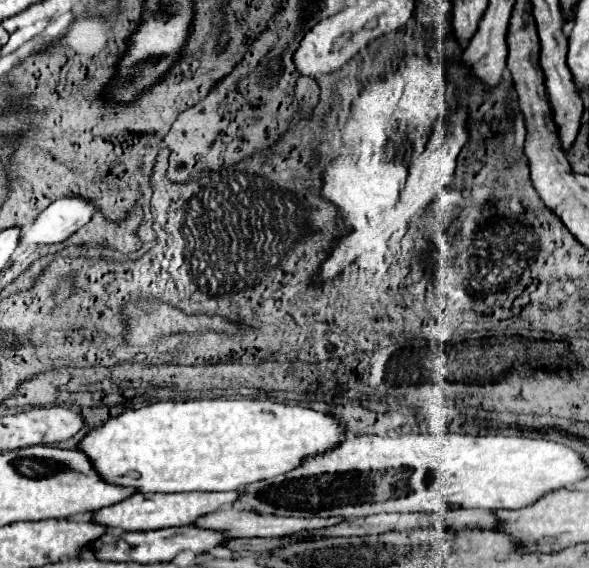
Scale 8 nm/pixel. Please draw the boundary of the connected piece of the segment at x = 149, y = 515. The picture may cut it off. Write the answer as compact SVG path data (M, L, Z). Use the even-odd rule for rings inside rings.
M240 491L230 493L184 493L184 495L134 495L126 499L124 503L116 503L112 507L106 507L102 511L94 513L94 519L108 529L120 529L120 531L152 531L152 529L164 529L164 527L180 527L180 525L192 525L198 517L204 517L208 513L218 511L224 505L234 505L240 499Z

